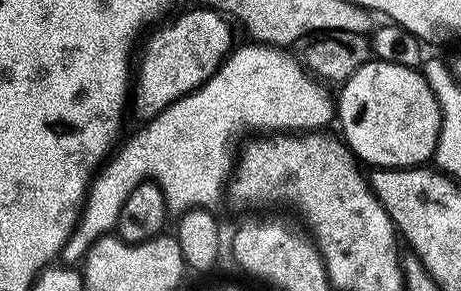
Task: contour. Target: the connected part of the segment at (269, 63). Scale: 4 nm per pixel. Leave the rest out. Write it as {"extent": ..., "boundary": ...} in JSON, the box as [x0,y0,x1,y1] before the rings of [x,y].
{"extent":[60,42,336,266],"boundary":[[[246,42],[246,45],[235,47],[226,61],[204,82],[187,96],[181,96],[172,102],[160,114],[149,117],[146,124],[126,145],[123,143],[94,173],[86,198],[78,217],[74,232],[64,242],[60,256],[67,265],[78,266],[85,261],[89,250],[101,236],[107,235],[117,225],[120,206],[124,198],[136,190],[136,186],[153,182],[160,186],[166,199],[166,207],[171,213],[181,214],[192,208],[217,209],[217,204],[224,200],[224,189],[232,175],[236,163],[234,135],[237,132],[246,134],[270,134],[275,130],[285,130],[290,134],[302,134],[307,130],[322,130],[329,120],[336,116],[336,100],[325,83],[319,82],[303,67],[297,59],[289,56],[282,46],[267,46],[257,42]]]}

